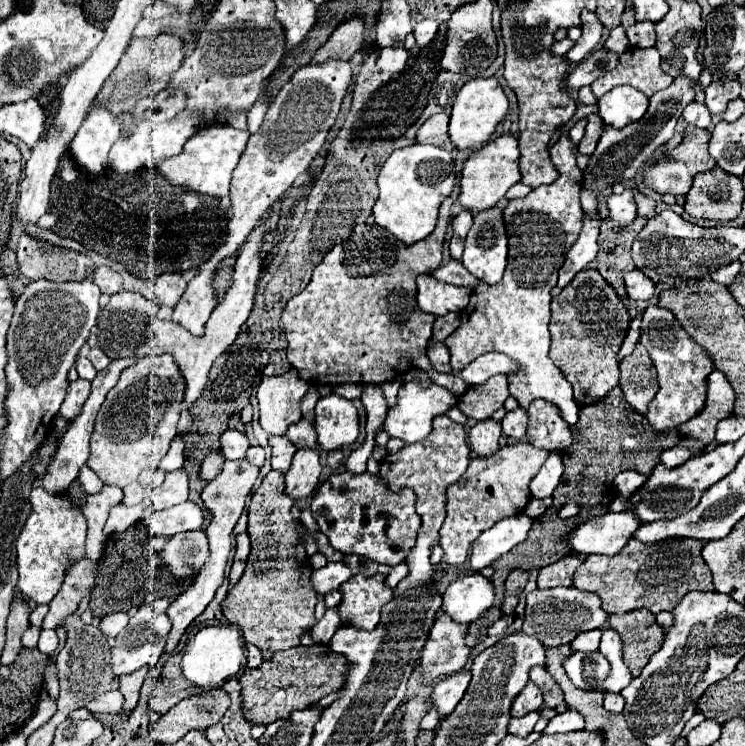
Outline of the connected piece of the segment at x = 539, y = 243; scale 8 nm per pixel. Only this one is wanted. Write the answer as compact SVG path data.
M562 135L560 141L550 147L550 157L560 173L558 179L552 185L532 189L524 199L510 201L504 209L510 247L504 279L496 285L478 281L470 305L460 313L458 329L444 339L444 345L450 351L450 365L456 373L488 351L500 351L516 359L522 365L522 373L510 375L510 395L518 399L520 407L528 407L534 399L546 399L560 409L560 415L568 425L576 425L578 405L572 397L572 385L548 357L548 321L552 301L550 291L556 287L558 269L582 227L584 211L578 199L582 173L576 165L576 155L568 135Z

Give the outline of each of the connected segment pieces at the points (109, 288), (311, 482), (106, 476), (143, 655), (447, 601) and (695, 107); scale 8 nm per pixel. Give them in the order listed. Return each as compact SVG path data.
M96 267L92 281L106 295L114 295L114 293L122 291L122 277L116 271L112 271L110 267Z
M298 449L286 473L286 493L292 499L302 499L314 493L320 481L320 455L318 449Z
M172 355L142 357L136 365L130 365L128 369L122 371L120 381L116 383L114 389L108 391L106 401L98 411L96 427L90 439L88 465L102 479L102 483L126 487L128 483L134 483L138 479L144 467L162 461L162 457L170 449L172 439L178 435L180 401L184 401L184 377L180 381L180 367L176 365L176 361L172 361Z
M144 603L134 617L130 617L130 623L126 625L126 629L116 637L116 645L112 647L112 669L114 675L128 675L144 665L156 665L158 659L164 653L164 645L166 645L166 637L170 631L170 619L166 613L156 613L152 609L150 603Z
M460 575L452 581L444 593L442 609L456 621L456 623L472 623L480 619L494 601L494 587L492 583L480 575Z
M692 101L692 103L684 109L682 117L684 117L690 125L696 125L696 127L710 127L710 125L712 125L712 115L708 113L708 107L702 105L702 103L696 103L696 101Z

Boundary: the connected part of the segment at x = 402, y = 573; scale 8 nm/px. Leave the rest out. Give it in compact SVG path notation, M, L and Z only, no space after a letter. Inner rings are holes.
M404 563L392 565L392 567L386 567L384 573L386 573L386 585L388 585L390 589L394 589L394 587L408 575L408 567L406 567Z

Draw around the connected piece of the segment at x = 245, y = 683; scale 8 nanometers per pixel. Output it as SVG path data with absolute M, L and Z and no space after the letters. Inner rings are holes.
M328 645L292 647L266 659L258 669L246 669L240 675L242 685L242 713L252 725L270 725L276 719L290 717L290 713L306 709L322 697L342 689L348 663Z

